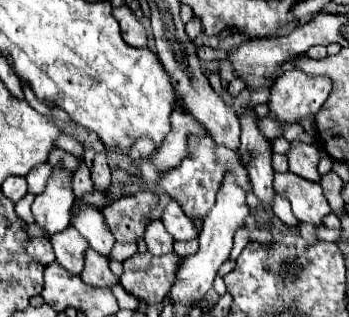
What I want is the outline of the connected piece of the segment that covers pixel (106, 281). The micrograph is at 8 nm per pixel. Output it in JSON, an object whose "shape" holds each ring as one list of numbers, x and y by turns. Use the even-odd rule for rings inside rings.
{"shape":[[91,247,85,251,85,269,81,273,81,279,93,287,111,287,119,281,109,269,109,259]]}

